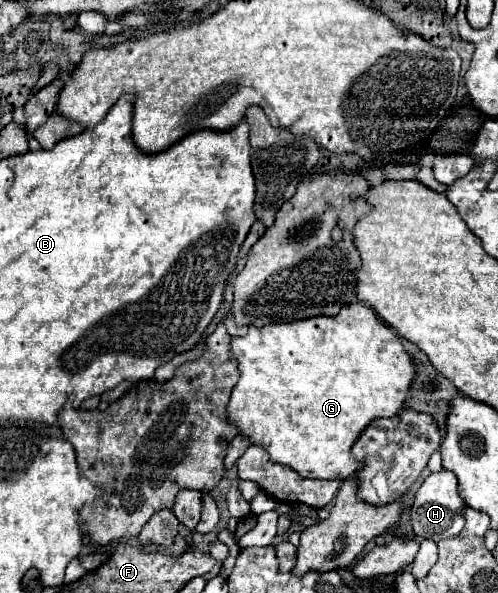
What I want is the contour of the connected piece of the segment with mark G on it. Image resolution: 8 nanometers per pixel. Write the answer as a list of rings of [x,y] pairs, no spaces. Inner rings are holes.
[[[355,302],[349,306],[341,308],[341,314],[337,314],[337,318],[307,318],[305,322],[293,322],[293,324],[267,324],[265,328],[255,328],[249,326],[247,336],[243,338],[233,338],[231,340],[231,358],[237,362],[239,368],[239,382],[233,388],[231,394],[231,402],[229,402],[229,424],[233,424],[241,436],[245,436],[249,440],[249,444],[261,444],[271,462],[277,464],[287,464],[291,466],[297,474],[301,474],[303,478],[321,478],[321,480],[335,480],[335,478],[349,478],[355,474],[357,468],[361,468],[361,464],[351,456],[351,446],[357,440],[357,436],[361,434],[361,430],[375,418],[387,416],[391,418],[391,414],[397,414],[403,408],[403,400],[407,396],[407,388],[411,384],[411,378],[415,376],[413,370],[413,362],[411,356],[403,350],[399,338],[391,332],[389,326],[385,326],[375,312],[365,306],[363,302]]]

